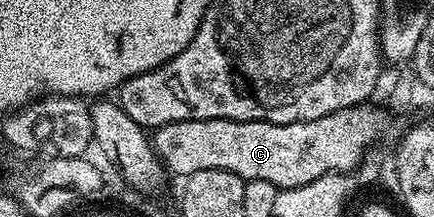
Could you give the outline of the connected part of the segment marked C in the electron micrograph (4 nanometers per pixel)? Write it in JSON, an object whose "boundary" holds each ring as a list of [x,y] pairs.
{"boundary":[[[373,103],[357,104],[355,108],[345,108],[336,110],[336,114],[324,114],[324,118],[312,118],[312,122],[292,122],[291,124],[277,124],[276,122],[260,122],[259,120],[185,120],[184,122],[172,122],[159,128],[153,129],[152,143],[154,152],[158,159],[162,161],[162,167],[167,173],[175,172],[178,178],[185,178],[196,174],[196,170],[228,170],[236,174],[244,181],[263,180],[272,182],[279,188],[295,188],[304,186],[308,182],[316,182],[316,178],[324,178],[331,174],[350,174],[363,163],[366,151],[374,144],[374,139],[378,136],[378,131],[382,128],[382,112],[378,108],[373,108]]]}

